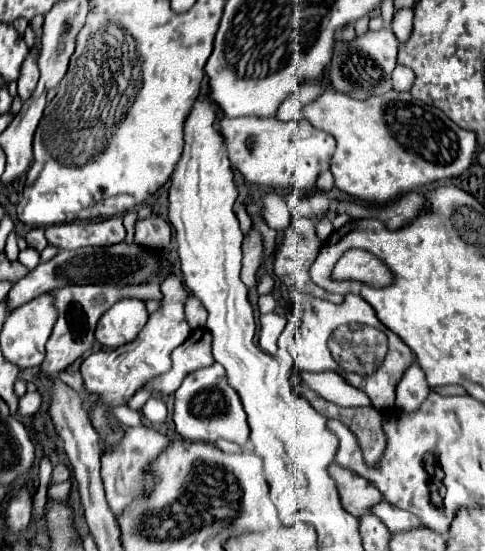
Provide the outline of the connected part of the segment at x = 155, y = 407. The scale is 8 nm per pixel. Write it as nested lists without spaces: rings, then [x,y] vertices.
[[[151,396],[151,398],[147,400],[147,404],[143,406],[143,414],[145,414],[145,418],[147,418],[149,422],[161,424],[161,422],[165,422],[165,418],[167,418],[167,406],[165,406],[165,402],[163,402],[161,398]]]

